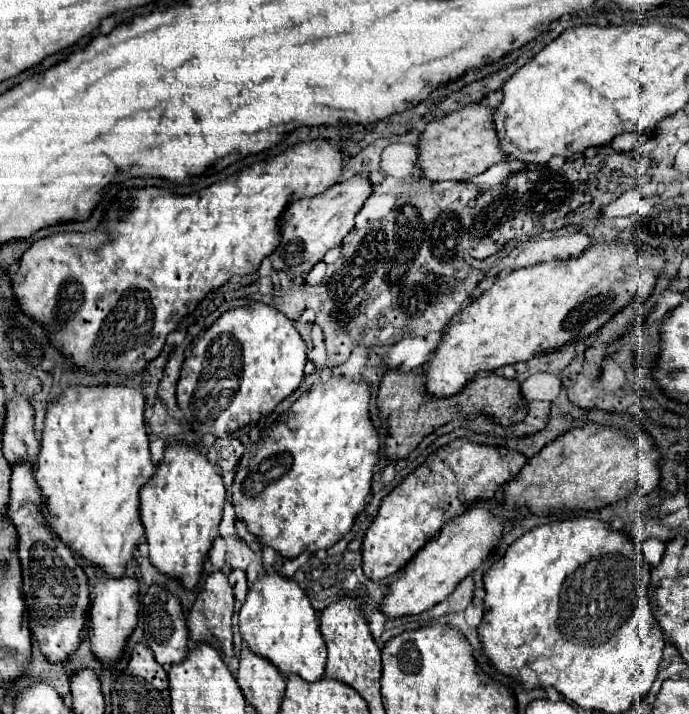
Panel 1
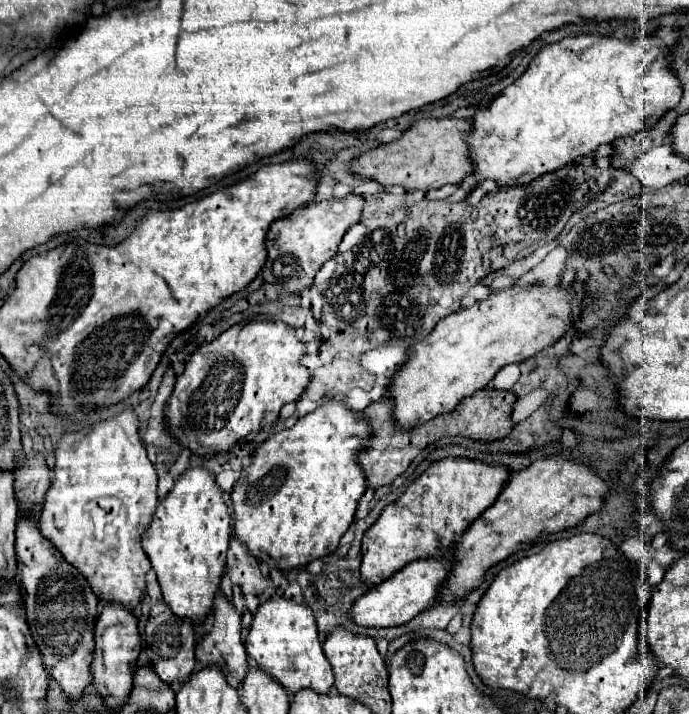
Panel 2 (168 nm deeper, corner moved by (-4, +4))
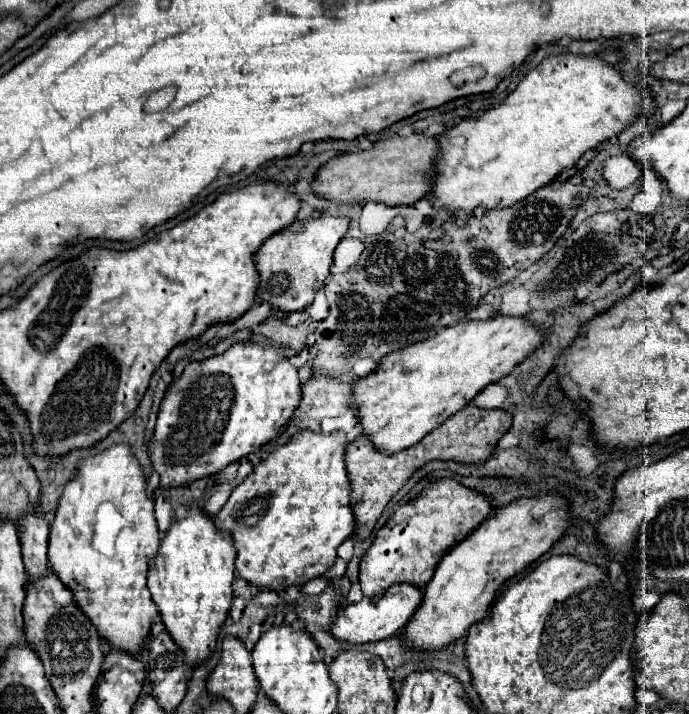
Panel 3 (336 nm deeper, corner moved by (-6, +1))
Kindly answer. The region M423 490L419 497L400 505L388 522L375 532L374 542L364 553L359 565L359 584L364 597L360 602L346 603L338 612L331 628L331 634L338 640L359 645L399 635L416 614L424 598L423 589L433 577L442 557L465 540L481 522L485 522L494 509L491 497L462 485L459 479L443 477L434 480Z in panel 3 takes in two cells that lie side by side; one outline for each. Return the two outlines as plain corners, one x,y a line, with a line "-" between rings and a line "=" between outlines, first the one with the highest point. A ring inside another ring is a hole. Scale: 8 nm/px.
443,477
423,490
419,497
400,505
388,522
375,532
374,542
359,565
359,584
364,596
377,596
400,583
424,589
442,557
485,522
494,509
491,497
462,485
459,479
=
407,583
394,584
377,596
364,596
360,602
346,603
338,612
331,634
353,645
396,637
416,614
423,598
423,588

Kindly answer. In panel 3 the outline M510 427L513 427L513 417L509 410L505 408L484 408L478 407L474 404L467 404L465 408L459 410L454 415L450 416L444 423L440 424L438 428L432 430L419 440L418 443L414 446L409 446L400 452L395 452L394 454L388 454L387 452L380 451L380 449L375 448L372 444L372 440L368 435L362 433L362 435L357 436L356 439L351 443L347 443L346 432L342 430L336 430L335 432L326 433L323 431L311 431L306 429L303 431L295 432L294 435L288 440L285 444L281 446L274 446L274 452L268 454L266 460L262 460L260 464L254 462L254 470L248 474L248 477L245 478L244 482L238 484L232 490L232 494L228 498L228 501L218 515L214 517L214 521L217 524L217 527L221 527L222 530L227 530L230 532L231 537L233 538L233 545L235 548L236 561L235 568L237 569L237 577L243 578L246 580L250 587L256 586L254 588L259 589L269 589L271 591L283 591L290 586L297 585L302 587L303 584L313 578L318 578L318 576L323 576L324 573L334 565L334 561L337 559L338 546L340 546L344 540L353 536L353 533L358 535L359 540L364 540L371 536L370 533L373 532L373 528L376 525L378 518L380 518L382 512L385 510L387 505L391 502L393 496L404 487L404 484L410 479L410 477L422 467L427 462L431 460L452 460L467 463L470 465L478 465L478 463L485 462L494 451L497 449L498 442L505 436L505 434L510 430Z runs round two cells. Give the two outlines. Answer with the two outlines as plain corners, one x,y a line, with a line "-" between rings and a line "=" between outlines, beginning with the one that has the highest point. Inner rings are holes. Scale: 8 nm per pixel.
467,404
465,408
450,416
438,428
432,430
414,446
400,452
388,454
372,444
368,435
362,433
351,443
347,443
345,464
351,483
352,511
356,520
355,533
359,540
371,536
378,518
393,496
404,487
410,477
431,460
452,460
478,465
485,462
497,449
498,442
513,427
513,417
505,408
484,408
=
310,429
295,432
285,444
274,446
274,452
268,454
266,460
262,460
260,464
258,464
257,461
254,462
254,470
248,474
248,477
245,478
244,482
238,484
238,486
232,490
232,494
230,494
228,501
224,504
222,509
220,509
218,515
214,517
214,521
217,524
217,527
221,527
222,530
230,532
231,537
233,538
235,552
237,552
235,561
237,577
246,580
250,587
253,587
253,585
256,584
254,587
256,589
269,589
271,591
283,591
284,589
295,585
302,587
308,580
310,581
313,578
318,578
318,576
323,576
323,574
334,565
334,561
337,559
336,550
338,550
338,546
340,546
347,538
352,537
356,529
356,520
354,511
352,511
351,502
352,488
345,464
346,448
346,432
343,432
342,430
330,432
330,434
323,431
311,431

